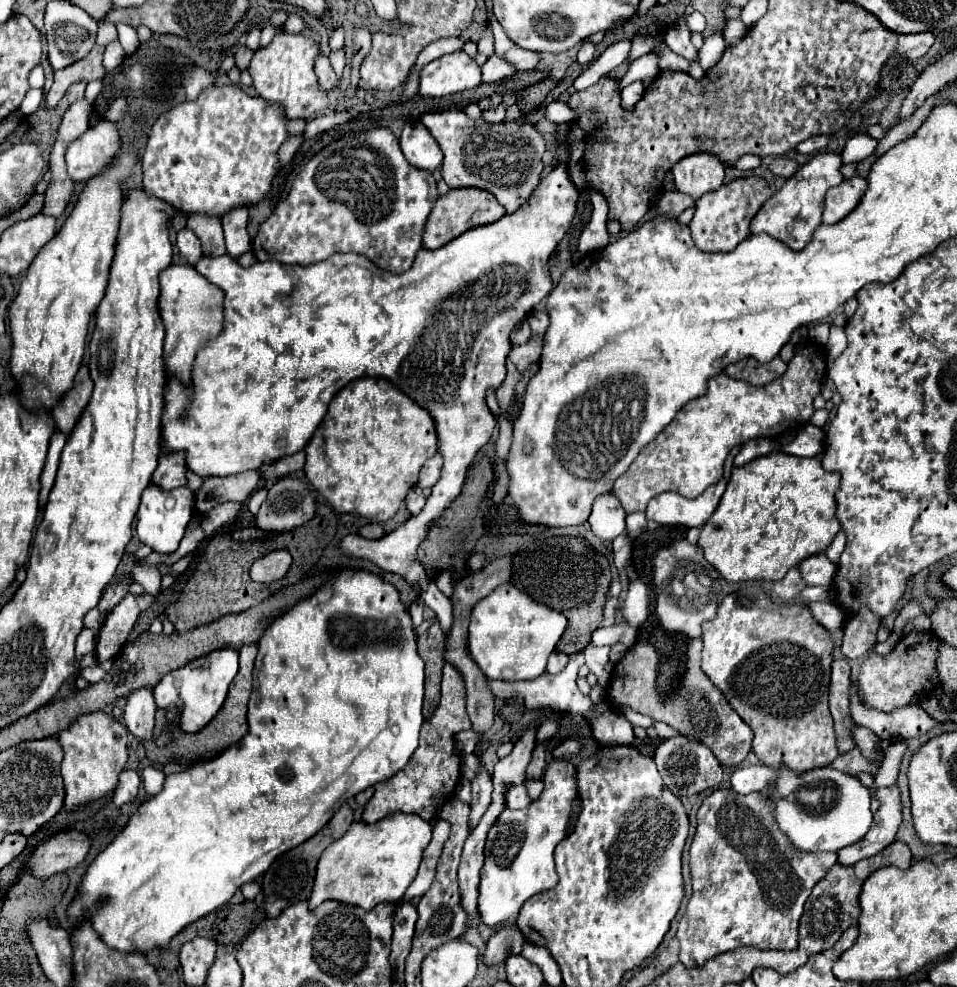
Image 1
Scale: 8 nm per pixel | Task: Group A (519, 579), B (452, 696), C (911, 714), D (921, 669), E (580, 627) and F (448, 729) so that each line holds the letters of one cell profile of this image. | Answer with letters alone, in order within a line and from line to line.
A E
B F
C
D

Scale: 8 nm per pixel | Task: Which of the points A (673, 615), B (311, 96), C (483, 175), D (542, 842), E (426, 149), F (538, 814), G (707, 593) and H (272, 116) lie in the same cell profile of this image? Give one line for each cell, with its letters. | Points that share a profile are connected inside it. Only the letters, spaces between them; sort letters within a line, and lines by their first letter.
A G
B
C
D F
E
H

